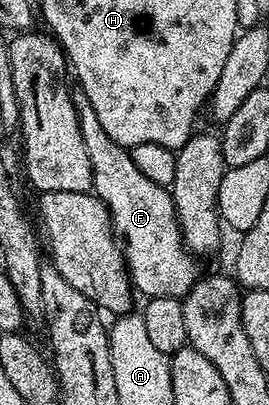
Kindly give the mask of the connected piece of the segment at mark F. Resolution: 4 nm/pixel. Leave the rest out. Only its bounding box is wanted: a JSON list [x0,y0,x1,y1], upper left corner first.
[72,90,198,300]

